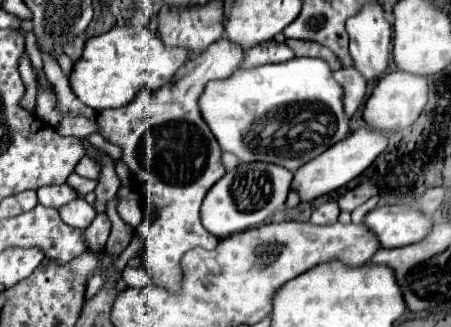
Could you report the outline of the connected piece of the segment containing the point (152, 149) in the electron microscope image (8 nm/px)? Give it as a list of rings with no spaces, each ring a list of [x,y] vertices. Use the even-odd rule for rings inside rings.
[[[221,38],[201,52],[201,56],[191,56],[163,88],[153,94],[143,88],[125,108],[105,109],[97,114],[99,134],[107,142],[119,146],[121,160],[127,164],[129,172],[143,186],[151,186],[151,200],[157,210],[157,236],[151,248],[145,246],[141,260],[153,284],[171,292],[179,290],[181,268],[177,268],[177,264],[181,256],[195,246],[213,250],[219,244],[219,238],[203,228],[199,208],[209,188],[225,176],[221,162],[223,152],[201,120],[197,98],[209,80],[231,76],[241,64],[241,54],[243,50]]]

